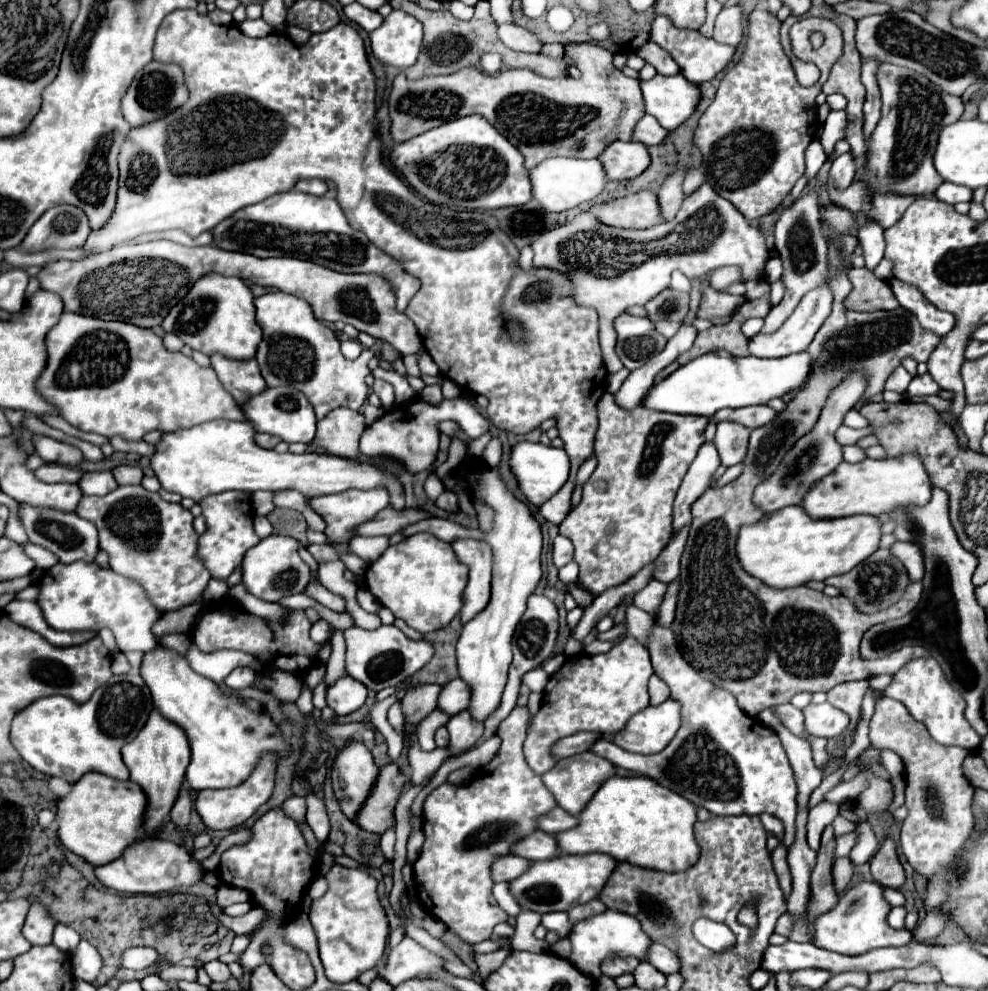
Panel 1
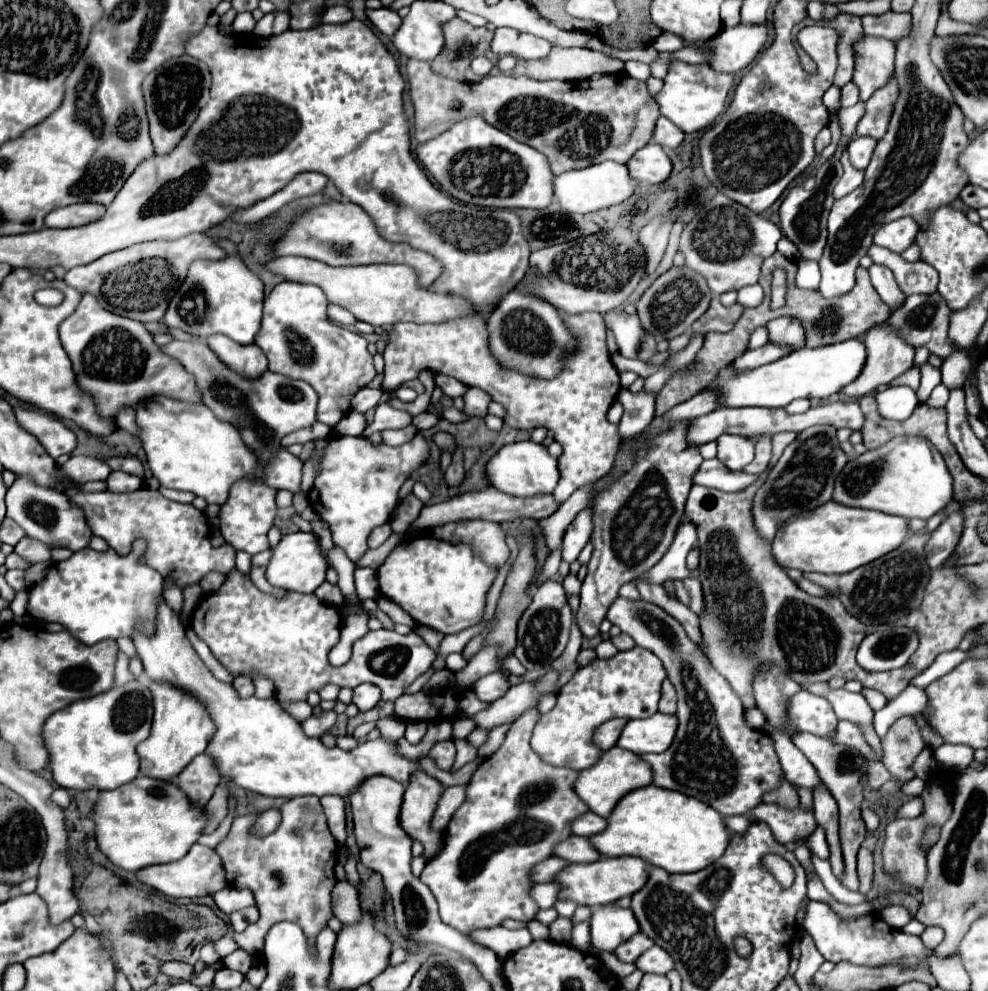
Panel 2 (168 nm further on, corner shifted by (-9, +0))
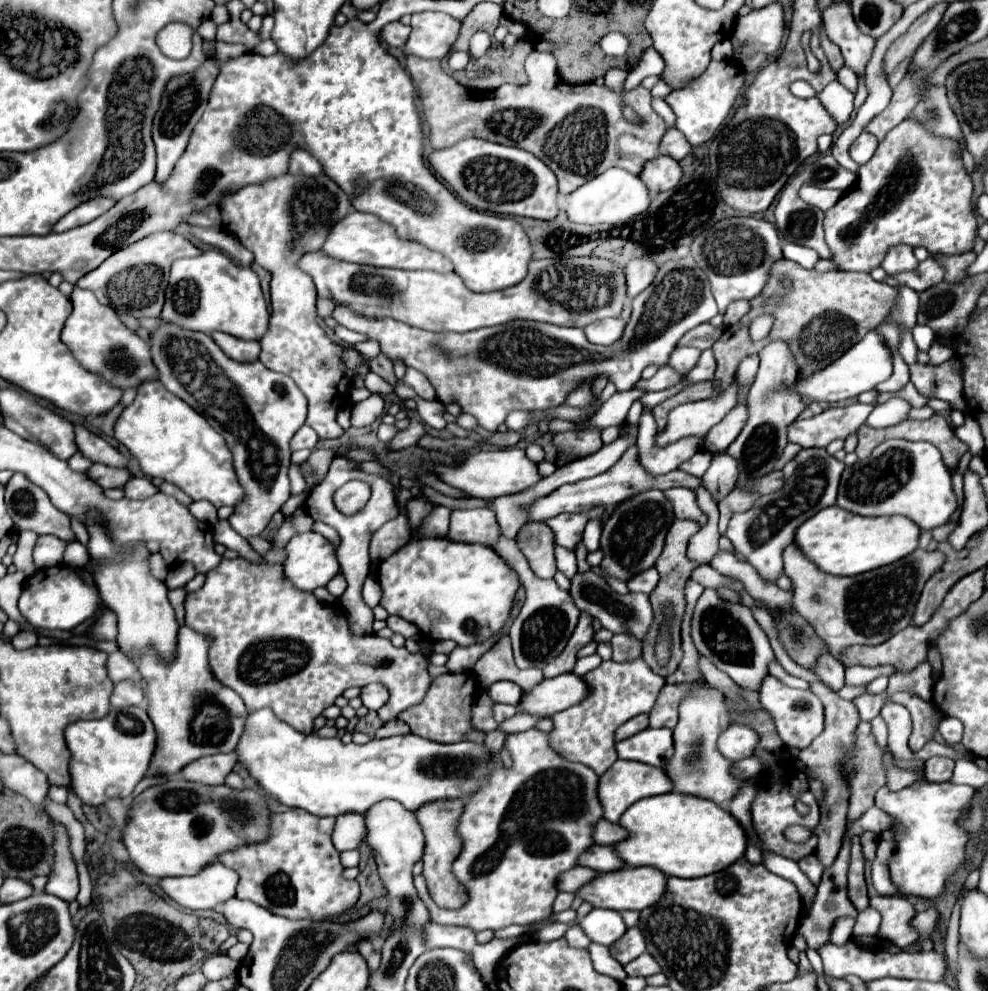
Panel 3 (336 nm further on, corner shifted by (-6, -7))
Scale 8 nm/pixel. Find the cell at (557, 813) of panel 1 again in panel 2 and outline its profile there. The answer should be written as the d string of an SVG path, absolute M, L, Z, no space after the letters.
M588 811L584 815L580 815L574 825L572 825L572 831L574 835L586 835L586 837L592 837L596 833L602 833L604 831L604 825L606 825L606 819L598 817L596 813Z

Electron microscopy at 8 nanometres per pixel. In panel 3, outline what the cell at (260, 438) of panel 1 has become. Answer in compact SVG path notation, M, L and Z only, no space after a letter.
M305 424L297 430L297 434L291 438L291 450L301 450L301 448L313 448L317 444L319 436Z

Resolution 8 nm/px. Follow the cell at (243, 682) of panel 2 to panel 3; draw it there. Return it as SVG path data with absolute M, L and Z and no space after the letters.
M181 626L173 664L161 664L153 652L147 652L139 660L139 674L147 682L147 714L157 732L157 746L151 760L153 776L173 776L201 756L231 752L239 742L243 720L247 718L245 702L237 692L215 680L207 662L207 646L209 638Z

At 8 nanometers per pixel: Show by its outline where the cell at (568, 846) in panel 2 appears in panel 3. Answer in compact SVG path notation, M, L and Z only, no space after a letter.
M593 844L593 848L585 850L579 856L579 864L595 872L610 872L623 866L623 862L615 856L611 846L597 846L597 844Z

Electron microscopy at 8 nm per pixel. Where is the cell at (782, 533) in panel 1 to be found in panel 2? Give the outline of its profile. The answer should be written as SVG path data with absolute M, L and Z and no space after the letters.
M828 501L810 513L790 517L772 543L772 555L780 567L818 573L848 573L900 547L908 537L908 519L886 515L880 511L866 511Z

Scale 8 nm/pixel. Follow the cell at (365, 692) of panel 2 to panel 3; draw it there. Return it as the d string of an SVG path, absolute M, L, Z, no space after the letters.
M371 684L371 686L361 688L359 698L367 710L379 710L387 702L389 692L381 684Z

